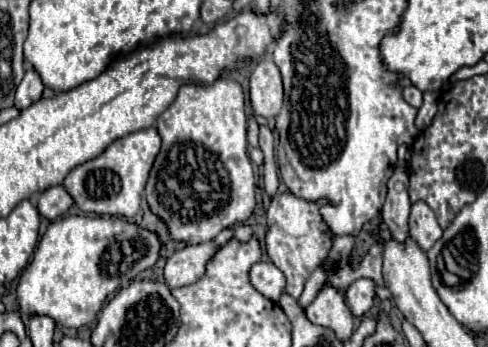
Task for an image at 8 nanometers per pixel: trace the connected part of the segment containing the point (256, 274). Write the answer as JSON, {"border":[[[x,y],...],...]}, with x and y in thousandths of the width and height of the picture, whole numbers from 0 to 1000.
{"border":[[[525,755],[512,772],[512,818],[557,870],[570,870],[582,836],[582,790],[557,755]]]}

